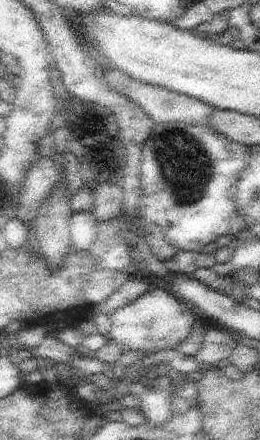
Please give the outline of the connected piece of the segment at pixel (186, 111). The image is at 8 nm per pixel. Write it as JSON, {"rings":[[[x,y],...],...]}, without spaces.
{"rings":[[[118,68],[114,70],[104,70],[104,82],[112,88],[118,90],[120,94],[128,96],[130,100],[134,100],[144,114],[150,116],[152,122],[166,122],[166,124],[188,124],[188,126],[200,126],[200,124],[208,124],[212,120],[212,112],[216,112],[210,104],[198,100],[198,98],[190,98],[186,94],[168,90],[168,88],[160,88],[160,86],[152,86],[146,82],[138,82],[134,78],[130,78],[128,74],[120,72]]]}

